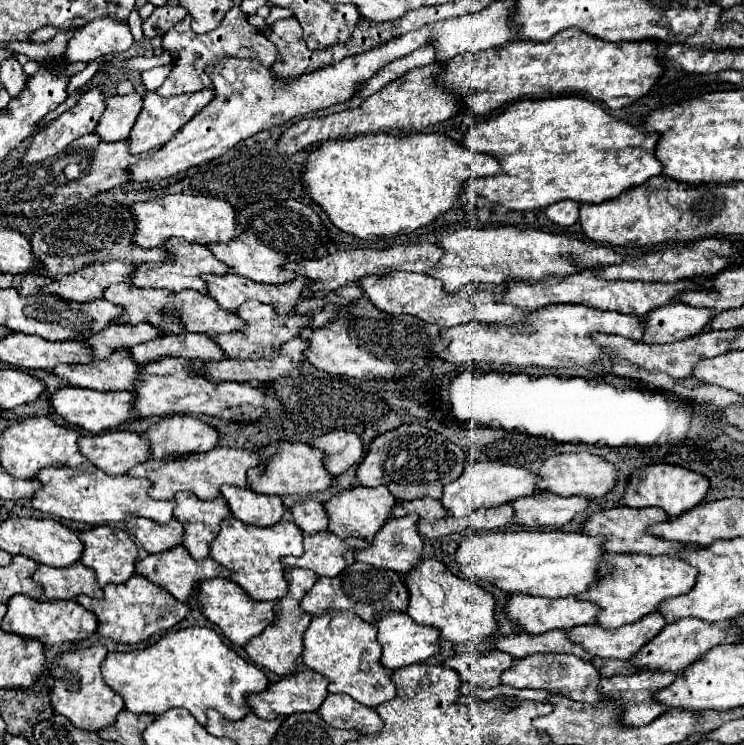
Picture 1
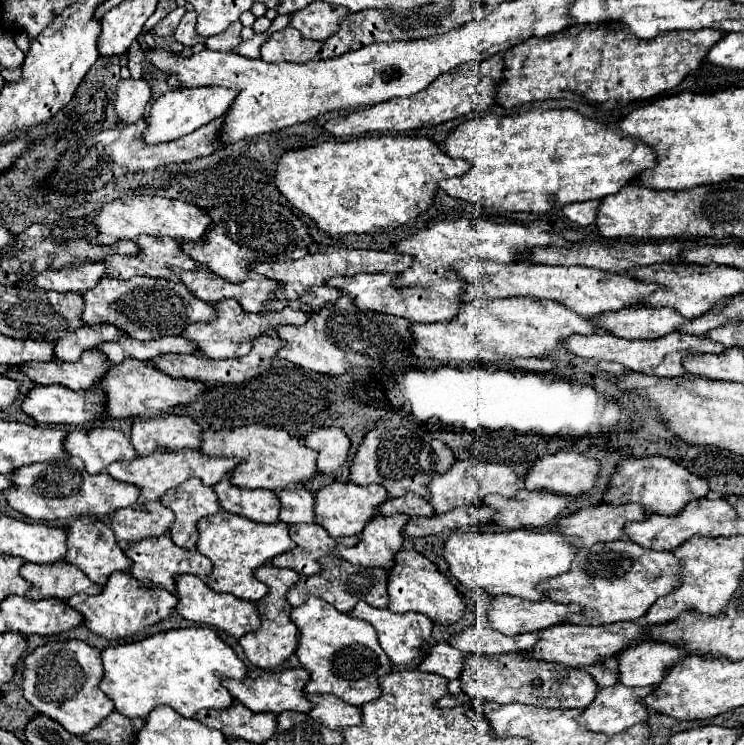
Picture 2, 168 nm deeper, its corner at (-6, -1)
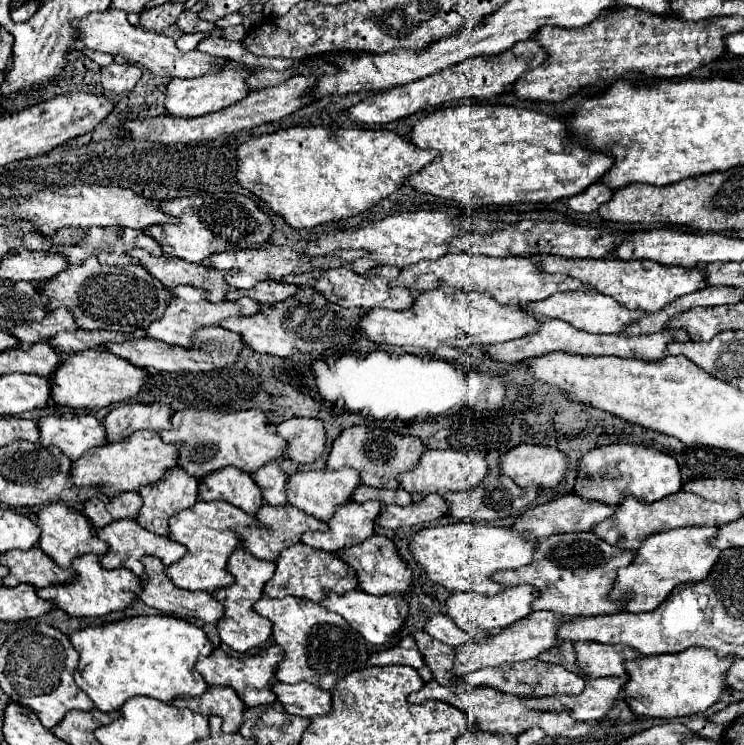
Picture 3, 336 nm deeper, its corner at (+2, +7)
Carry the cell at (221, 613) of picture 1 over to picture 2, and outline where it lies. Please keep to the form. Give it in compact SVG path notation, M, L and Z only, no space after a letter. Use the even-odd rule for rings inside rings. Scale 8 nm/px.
M181 574L177 578L177 596L179 596L179 604L177 604L177 612L187 618L193 620L197 624L205 624L211 628L219 628L223 632L227 632L231 638L239 640L241 636L245 636L247 632L255 632L261 624L259 620L259 612L255 608L253 602L245 602L233 594L225 594L225 592L215 592L211 586L207 586L205 580L191 576L191 574Z

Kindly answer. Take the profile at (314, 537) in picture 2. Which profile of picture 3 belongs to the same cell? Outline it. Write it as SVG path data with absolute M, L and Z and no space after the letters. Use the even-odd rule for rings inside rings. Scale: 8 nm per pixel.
M263 504L255 514L261 528L235 528L235 534L241 538L241 546L259 560L275 560L283 548L297 544L301 540L301 534L309 530L305 516L307 514L289 504Z

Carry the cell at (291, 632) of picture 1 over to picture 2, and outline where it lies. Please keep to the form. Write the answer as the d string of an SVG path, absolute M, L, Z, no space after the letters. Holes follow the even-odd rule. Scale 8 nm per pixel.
M271 564L261 566L259 570L255 570L255 576L265 582L271 590L265 598L257 600L257 608L259 608L259 618L261 618L261 628L253 634L245 634L243 638L239 638L239 644L243 646L245 658L263 670L273 670L277 666L281 666L285 660L289 660L291 654L295 654L297 650L297 642L299 642L299 628L295 628L293 620L291 620L291 604L287 604L287 592L291 590L291 586L295 586L299 582L299 574L295 570L289 568L275 568Z

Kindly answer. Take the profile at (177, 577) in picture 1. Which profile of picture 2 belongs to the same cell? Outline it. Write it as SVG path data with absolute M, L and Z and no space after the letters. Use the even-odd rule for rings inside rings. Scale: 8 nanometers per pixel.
M161 536L161 538L149 538L149 540L141 540L137 544L131 544L125 554L133 560L133 566L129 570L129 574L133 578L137 578L141 584L145 586L157 586L157 588L163 588L171 594L177 594L175 592L175 580L179 574L195 574L195 576L209 576L211 574L211 560L207 556L201 556L197 550L185 550L185 548L179 548L175 546L167 536Z

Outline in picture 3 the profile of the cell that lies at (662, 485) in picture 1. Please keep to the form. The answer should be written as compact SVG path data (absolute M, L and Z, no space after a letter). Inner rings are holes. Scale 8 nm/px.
M611 444L593 448L579 460L575 494L579 494L583 500L595 500L611 506L617 506L627 496L635 496L641 502L649 504L679 492L681 484L683 480L675 458L655 448L643 448L635 444Z

